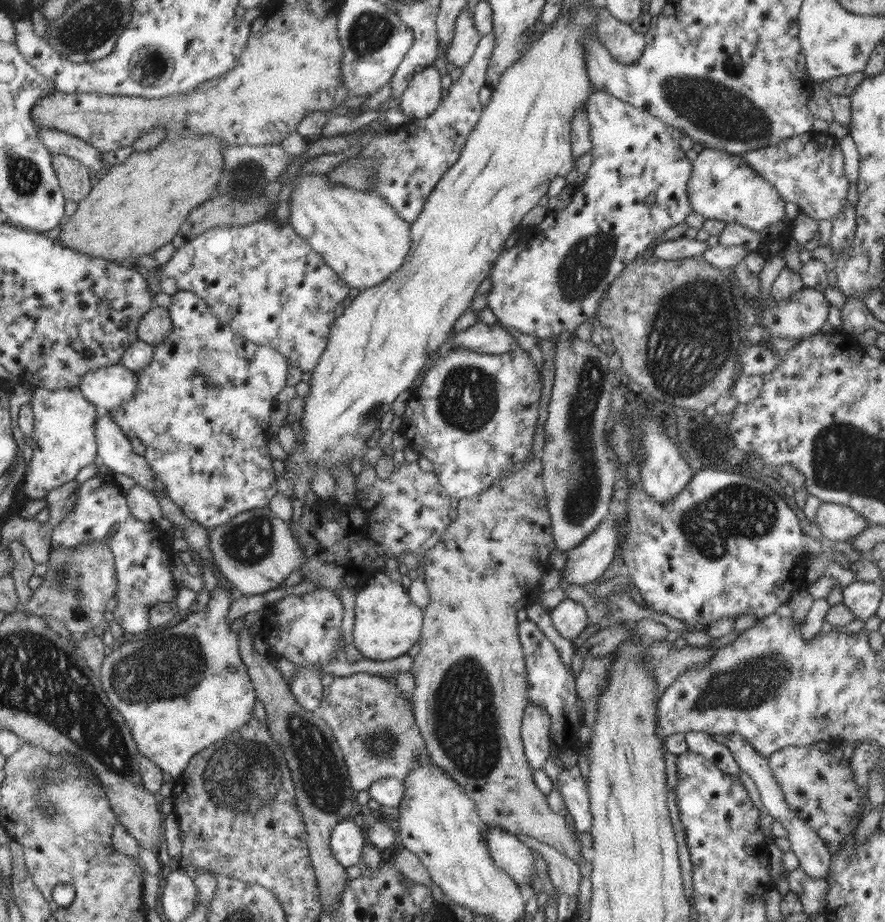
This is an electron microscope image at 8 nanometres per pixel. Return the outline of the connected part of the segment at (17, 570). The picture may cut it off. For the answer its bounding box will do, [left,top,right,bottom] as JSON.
[6,540,36,604]

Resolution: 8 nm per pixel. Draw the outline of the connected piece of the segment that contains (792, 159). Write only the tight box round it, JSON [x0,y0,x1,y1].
[742,130,849,220]

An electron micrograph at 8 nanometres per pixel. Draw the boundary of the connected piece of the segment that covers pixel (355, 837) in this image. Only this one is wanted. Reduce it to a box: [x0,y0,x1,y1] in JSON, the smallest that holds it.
[329,819,366,869]

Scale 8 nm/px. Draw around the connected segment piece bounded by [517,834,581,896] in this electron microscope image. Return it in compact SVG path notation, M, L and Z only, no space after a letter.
M517 834L518 840L529 848L535 848L547 864L547 873L553 886L560 895L574 896L579 894L580 867L567 855L556 850L549 844L540 842L530 835Z

